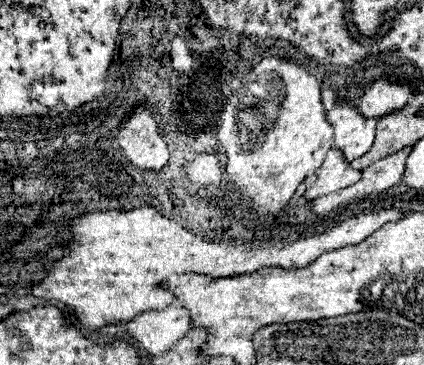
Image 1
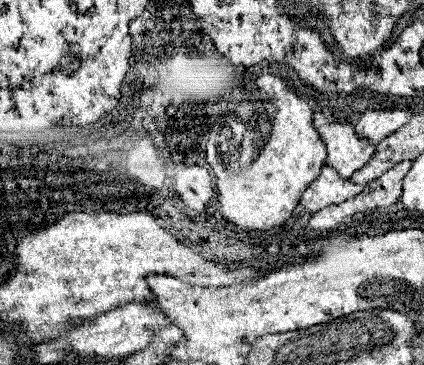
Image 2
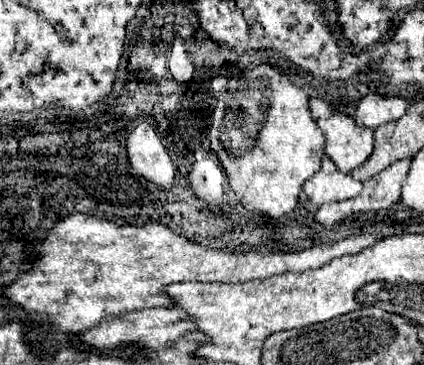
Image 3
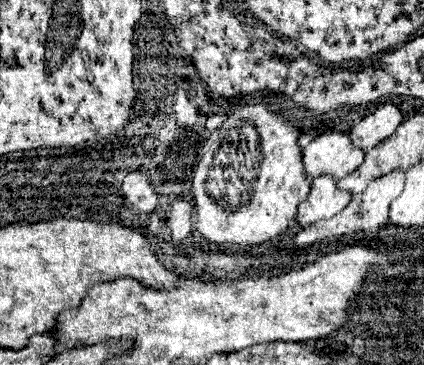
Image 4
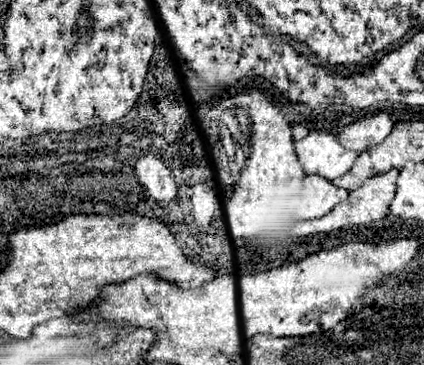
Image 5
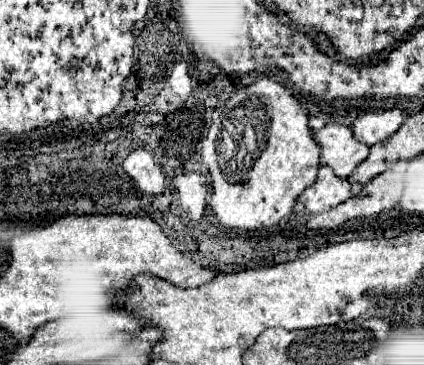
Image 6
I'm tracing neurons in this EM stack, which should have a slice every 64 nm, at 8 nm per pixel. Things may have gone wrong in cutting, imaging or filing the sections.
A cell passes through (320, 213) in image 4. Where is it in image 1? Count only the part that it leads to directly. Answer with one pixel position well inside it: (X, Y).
(334, 175)

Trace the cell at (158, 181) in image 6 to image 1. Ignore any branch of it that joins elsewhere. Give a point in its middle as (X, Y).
(140, 140)

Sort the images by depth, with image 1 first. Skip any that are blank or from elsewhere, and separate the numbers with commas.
1, 3, 2, 6, 5, 4

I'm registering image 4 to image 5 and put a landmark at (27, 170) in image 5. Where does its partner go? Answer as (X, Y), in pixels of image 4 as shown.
(20, 174)

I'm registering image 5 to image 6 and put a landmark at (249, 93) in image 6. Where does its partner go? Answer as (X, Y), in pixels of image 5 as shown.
(235, 97)

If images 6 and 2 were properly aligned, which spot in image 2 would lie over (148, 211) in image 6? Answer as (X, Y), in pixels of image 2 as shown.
(145, 210)

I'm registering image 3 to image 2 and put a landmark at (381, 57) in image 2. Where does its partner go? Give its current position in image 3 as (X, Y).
(384, 52)

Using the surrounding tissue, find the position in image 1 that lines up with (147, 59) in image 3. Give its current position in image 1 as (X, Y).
(144, 60)

